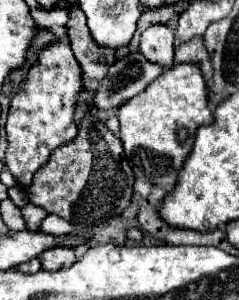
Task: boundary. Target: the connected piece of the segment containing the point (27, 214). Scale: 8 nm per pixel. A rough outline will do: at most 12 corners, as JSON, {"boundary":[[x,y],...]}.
{"boundary":[[35,204],[21,208],[27,228],[39,230],[41,220],[47,216]]}

